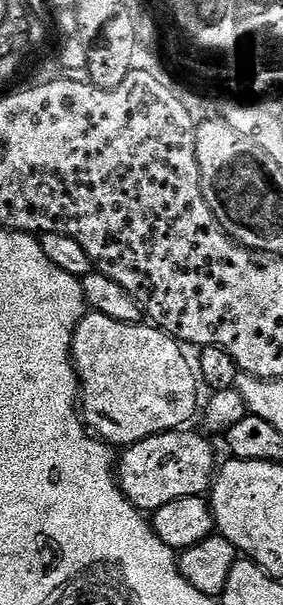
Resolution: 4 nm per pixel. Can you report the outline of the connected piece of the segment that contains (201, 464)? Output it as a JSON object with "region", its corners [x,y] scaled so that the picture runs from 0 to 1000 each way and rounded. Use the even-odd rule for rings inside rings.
{"region":[[[625,709],[516,722],[435,740],[417,759],[410,788],[438,818],[491,845],[534,848],[643,821],[721,818],[749,803],[770,777],[753,727],[703,711]],[[707,717],[707,719],[703,719]],[[749,731],[749,732],[746,732]]]}

